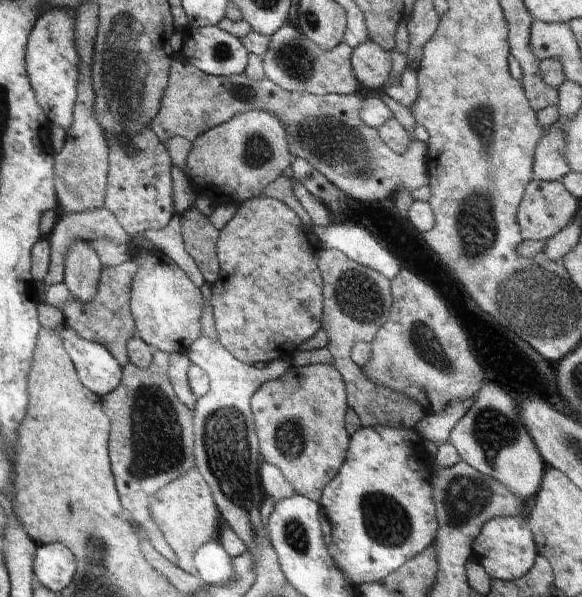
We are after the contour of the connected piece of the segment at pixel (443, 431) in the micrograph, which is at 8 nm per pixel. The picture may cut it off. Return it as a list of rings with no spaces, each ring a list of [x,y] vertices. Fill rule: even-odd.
[[[475,397],[450,400],[441,411],[424,416],[415,429],[425,440],[430,440],[436,445],[447,442],[454,425],[470,410],[474,399]]]

